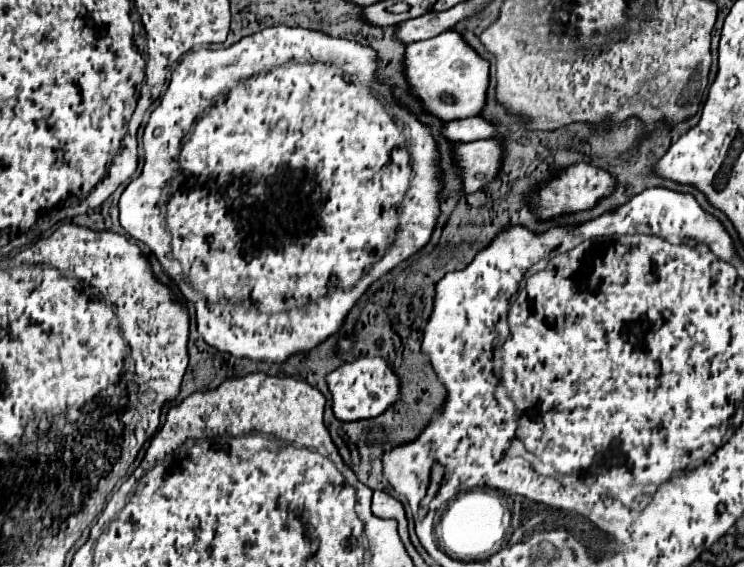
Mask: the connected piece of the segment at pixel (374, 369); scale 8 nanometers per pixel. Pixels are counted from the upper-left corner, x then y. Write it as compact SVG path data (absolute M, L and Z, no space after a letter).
M360 357L352 363L344 363L334 369L328 377L328 387L332 393L332 409L340 421L360 421L378 417L386 407L398 399L398 379L380 357Z

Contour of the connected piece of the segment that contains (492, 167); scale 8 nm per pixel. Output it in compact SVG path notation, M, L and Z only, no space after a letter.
M502 139L460 143L456 147L456 161L464 169L464 191L474 193L498 175L498 163L502 163Z

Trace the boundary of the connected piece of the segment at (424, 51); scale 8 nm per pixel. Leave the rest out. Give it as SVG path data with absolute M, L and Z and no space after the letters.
M444 31L432 39L406 47L406 77L412 93L424 101L424 109L442 121L480 115L486 107L490 63L482 59L458 31Z

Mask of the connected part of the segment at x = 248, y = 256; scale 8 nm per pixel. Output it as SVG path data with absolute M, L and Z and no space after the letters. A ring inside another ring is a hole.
M278 25L242 37L226 49L190 51L186 59L182 59L178 67L172 71L170 85L160 105L152 111L150 121L146 125L146 153L142 173L136 179L132 179L132 183L124 189L118 201L120 225L132 239L144 243L156 255L162 269L170 269L174 285L180 289L184 299L194 305L198 333L210 347L222 353L230 353L234 357L246 357L268 363L284 363L298 353L306 353L318 347L330 335L340 331L350 309L368 291L373 282L428 245L436 229L436 221L440 217L440 201L444 189L444 173L440 167L438 143L434 141L432 129L428 125L424 125L414 113L402 108L398 99L394 98L394 89L376 79L379 62L378 53L374 53L374 49L360 45L352 39L316 33L312 29L302 27ZM162 191L166 197L164 203L160 201ZM246 297L252 303L246 305L246 311L250 311L250 315L242 317L228 311L230 301L246 301Z

